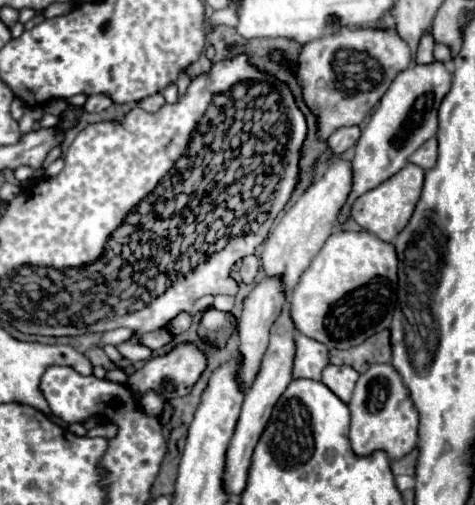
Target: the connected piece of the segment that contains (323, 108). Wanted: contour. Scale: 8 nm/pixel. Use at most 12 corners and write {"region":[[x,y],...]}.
{"region":[[393,29],[303,45],[297,75],[321,139],[359,125],[411,51]]}

